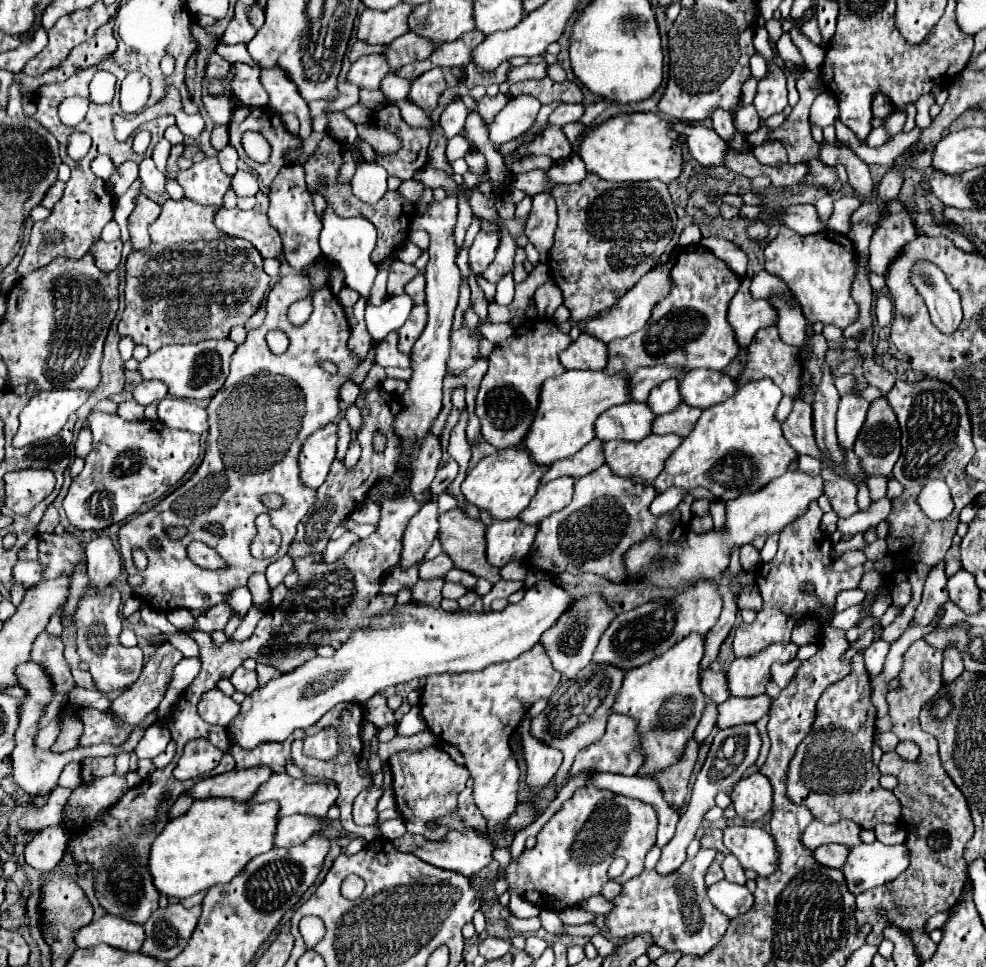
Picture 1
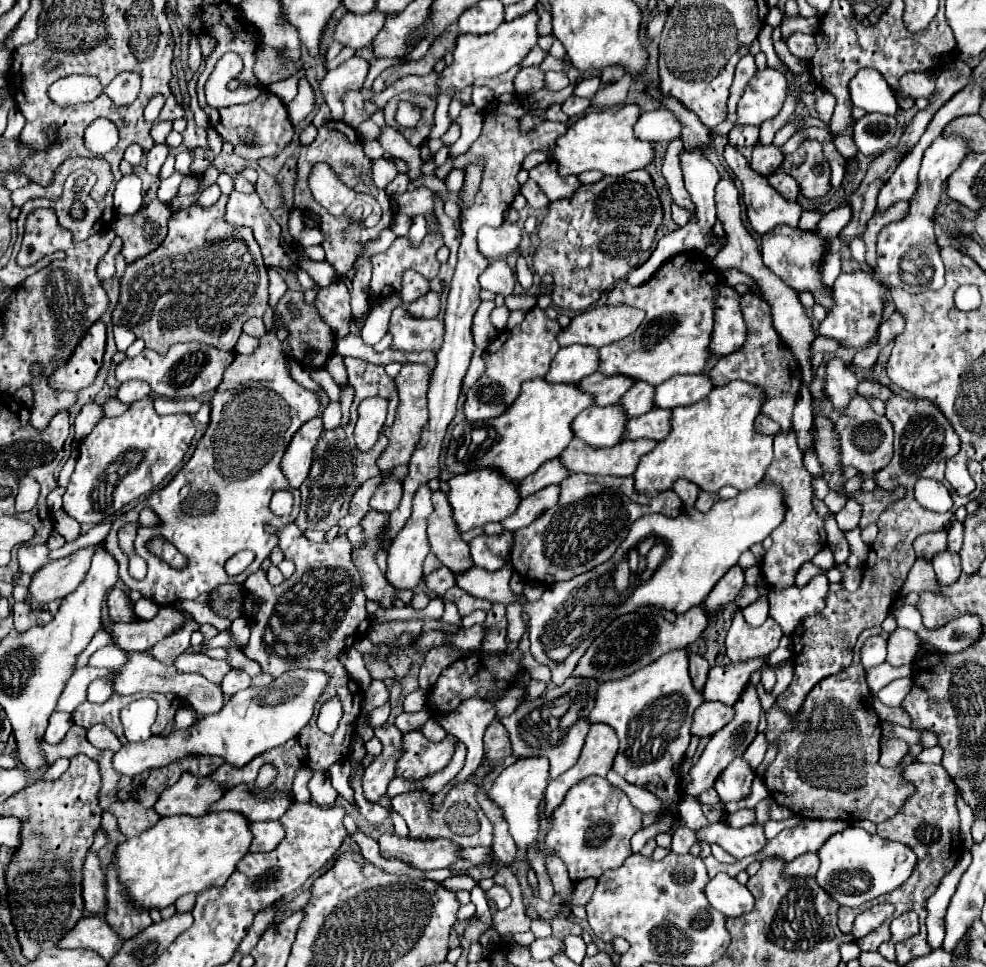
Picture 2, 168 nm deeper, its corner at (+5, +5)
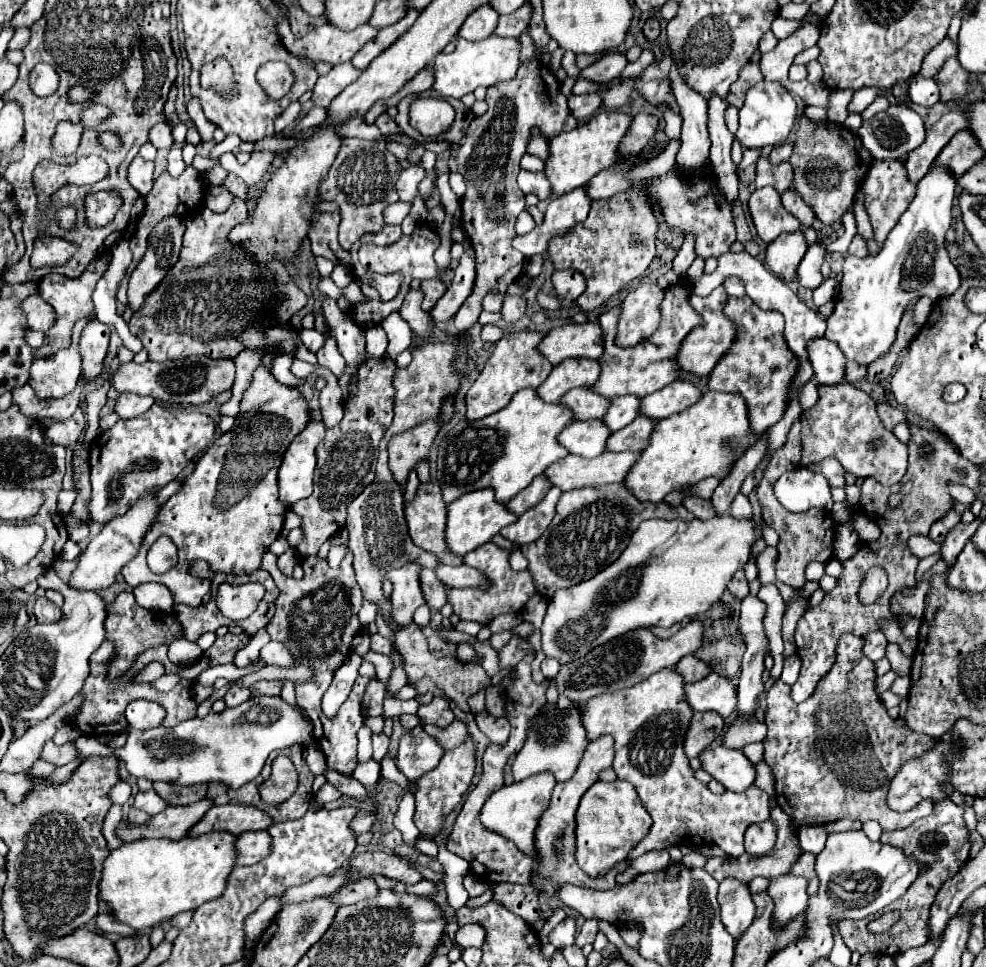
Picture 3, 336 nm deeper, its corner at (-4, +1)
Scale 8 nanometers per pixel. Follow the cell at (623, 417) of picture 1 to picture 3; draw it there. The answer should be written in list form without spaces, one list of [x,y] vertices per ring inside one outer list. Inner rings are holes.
[[[574,420],[560,434],[560,444],[572,454],[584,458],[596,458],[606,450],[606,440],[612,430],[602,420]]]

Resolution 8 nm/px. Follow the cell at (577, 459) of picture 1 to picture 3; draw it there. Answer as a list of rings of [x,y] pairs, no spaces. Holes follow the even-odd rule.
[[[536,476],[536,480],[532,480],[532,484],[528,488],[524,488],[522,492],[518,492],[512,500],[508,500],[508,510],[514,512],[516,516],[524,514],[526,510],[530,510],[532,506],[536,506],[544,496],[546,492],[552,488],[552,482],[546,478],[546,476]]]

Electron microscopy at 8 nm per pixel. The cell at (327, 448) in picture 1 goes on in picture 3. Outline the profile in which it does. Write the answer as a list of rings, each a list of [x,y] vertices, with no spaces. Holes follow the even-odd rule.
[[[310,422],[296,440],[288,446],[284,454],[280,472],[278,472],[278,486],[280,486],[280,500],[286,504],[294,504],[302,498],[312,494],[312,476],[314,476],[314,450],[324,440],[326,426],[322,422]]]

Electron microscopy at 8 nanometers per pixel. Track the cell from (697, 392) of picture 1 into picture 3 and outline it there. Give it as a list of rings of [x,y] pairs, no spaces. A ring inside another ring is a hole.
[[[676,380],[664,386],[660,392],[642,398],[640,414],[646,414],[652,420],[662,420],[672,414],[684,412],[702,398],[702,392],[686,380]]]

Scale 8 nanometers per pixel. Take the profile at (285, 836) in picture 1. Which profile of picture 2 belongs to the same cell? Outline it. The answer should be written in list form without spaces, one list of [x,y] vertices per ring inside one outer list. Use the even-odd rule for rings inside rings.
[[[279,820],[253,822],[251,834],[253,834],[253,842],[251,842],[249,852],[267,852],[267,850],[273,850],[283,840],[285,830]]]

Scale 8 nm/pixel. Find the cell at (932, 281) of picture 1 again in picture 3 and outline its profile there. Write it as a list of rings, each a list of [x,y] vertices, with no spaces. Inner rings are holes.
[[[948,166],[930,168],[930,172],[918,182],[912,204],[890,230],[882,250],[876,256],[848,256],[848,244],[856,236],[856,222],[850,210],[842,216],[844,234],[826,246],[828,252],[844,254],[844,276],[834,312],[826,320],[826,338],[836,342],[848,360],[868,366],[890,350],[898,328],[894,326],[894,320],[902,318],[912,300],[918,300],[920,296],[938,300],[952,294],[960,286],[960,274],[950,262],[944,240],[952,222],[954,190],[956,178]]]

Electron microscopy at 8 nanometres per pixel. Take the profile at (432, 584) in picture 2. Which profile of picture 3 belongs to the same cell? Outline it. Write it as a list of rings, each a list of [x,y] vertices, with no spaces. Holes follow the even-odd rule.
[[[428,568],[422,570],[420,582],[422,582],[422,592],[424,592],[428,606],[434,610],[440,610],[446,604],[446,588],[448,586],[436,576],[434,570],[428,570]]]

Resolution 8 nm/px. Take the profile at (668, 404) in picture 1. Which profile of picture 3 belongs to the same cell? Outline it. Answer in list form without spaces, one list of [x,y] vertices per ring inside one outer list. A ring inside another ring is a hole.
[[[618,396],[612,400],[610,410],[604,416],[604,424],[612,428],[612,432],[628,426],[640,414],[640,398],[638,396]]]

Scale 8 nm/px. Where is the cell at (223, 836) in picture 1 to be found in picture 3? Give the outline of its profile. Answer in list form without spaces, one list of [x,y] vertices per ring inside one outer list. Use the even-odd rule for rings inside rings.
[[[208,832],[202,836],[184,836],[180,840],[170,838],[144,838],[122,844],[118,850],[110,852],[104,860],[102,880],[100,880],[100,902],[110,908],[110,912],[120,920],[132,926],[134,930],[150,930],[154,924],[172,918],[184,910],[198,908],[208,900],[222,896],[228,886],[228,878],[236,866],[236,834],[232,832]]]

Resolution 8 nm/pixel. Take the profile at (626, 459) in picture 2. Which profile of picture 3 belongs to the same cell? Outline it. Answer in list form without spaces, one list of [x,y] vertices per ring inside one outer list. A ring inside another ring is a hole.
[[[604,452],[592,460],[568,454],[556,464],[550,464],[544,474],[562,492],[582,486],[602,486],[622,482],[638,458],[640,452]]]

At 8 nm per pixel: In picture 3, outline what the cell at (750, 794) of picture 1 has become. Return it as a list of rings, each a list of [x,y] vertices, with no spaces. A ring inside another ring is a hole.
[[[712,746],[700,754],[700,760],[702,768],[730,792],[746,792],[756,778],[756,770],[742,750]]]

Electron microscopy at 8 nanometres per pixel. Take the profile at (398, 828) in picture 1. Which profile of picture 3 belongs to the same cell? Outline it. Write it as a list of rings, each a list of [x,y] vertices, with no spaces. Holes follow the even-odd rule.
[[[360,810],[360,812],[356,814],[356,820],[352,820],[352,830],[354,830],[356,834],[364,834],[364,832],[368,832],[368,830],[372,828],[374,820],[376,820],[374,812],[366,812],[366,810]]]

